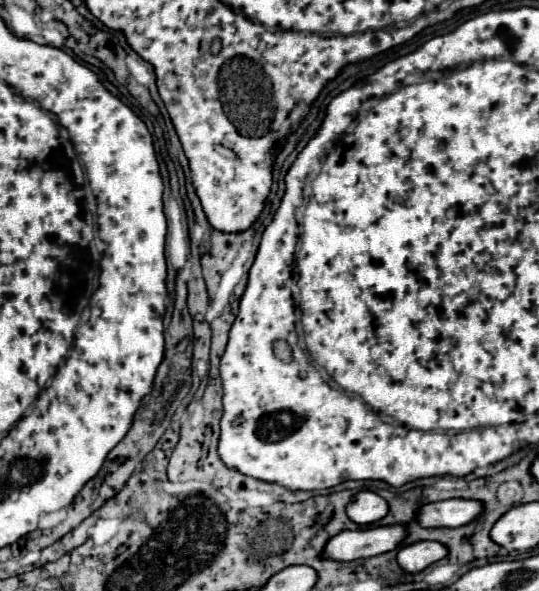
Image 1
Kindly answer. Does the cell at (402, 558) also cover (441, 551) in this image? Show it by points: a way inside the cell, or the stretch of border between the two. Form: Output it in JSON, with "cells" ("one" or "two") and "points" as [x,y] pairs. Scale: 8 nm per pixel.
{"cells":"one","points":[[421,553]]}

